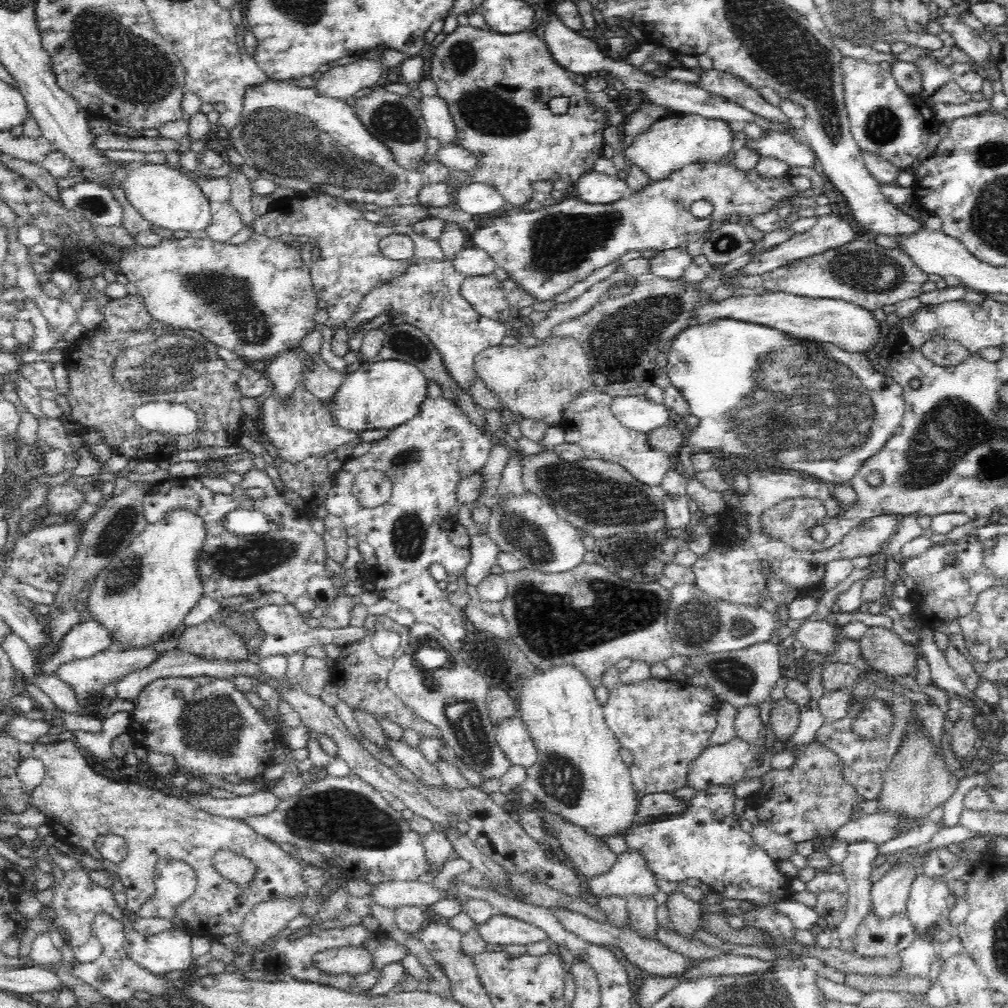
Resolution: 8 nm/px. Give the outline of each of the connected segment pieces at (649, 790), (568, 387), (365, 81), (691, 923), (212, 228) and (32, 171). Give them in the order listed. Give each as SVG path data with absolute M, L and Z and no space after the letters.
M651 676L640 682L618 681L614 688L610 688L604 714L608 727L622 748L633 754L629 773L636 794L670 794L688 786L691 763L711 745L710 738L717 727L717 714L722 701L710 685L693 686L682 677L658 680Z
M552 334L536 346L526 347L522 342L515 346L489 346L487 350L476 355L475 372L479 378L484 380L488 389L496 394L502 410L516 412L523 418L534 420L548 427L559 427L564 410L584 392L596 388L587 355L580 342L572 337L558 338Z
M360 57L355 62L337 65L316 80L314 90L318 96L345 100L362 88L374 88L380 79L384 63L379 58Z
M678 888L668 894L666 907L672 919L672 928L686 937L694 937L697 930L697 924L702 916L702 906L693 902Z
M229 200L216 205L213 211L210 224L205 228L207 236L212 240L220 242L229 241L234 234L238 234L246 226L242 222L242 215Z
M6 153L1 154L1 160L5 166L30 179L46 196L61 204L60 188L57 185L58 179L44 169L41 162L18 160Z

